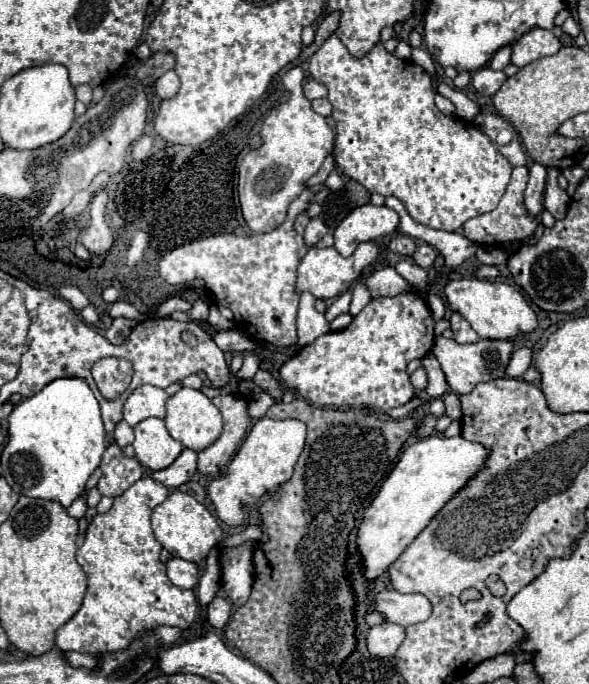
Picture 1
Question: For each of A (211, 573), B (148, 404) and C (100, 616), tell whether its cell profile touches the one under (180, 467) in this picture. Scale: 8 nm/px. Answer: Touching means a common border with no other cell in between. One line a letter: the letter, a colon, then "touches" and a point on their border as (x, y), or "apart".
A: apart
B: apart
C: touches (158, 482)

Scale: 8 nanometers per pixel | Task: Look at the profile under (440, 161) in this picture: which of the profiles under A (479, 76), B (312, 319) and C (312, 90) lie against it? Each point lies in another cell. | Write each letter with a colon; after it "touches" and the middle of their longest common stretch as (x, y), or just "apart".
A: apart
B: apart
C: touches (322, 84)

